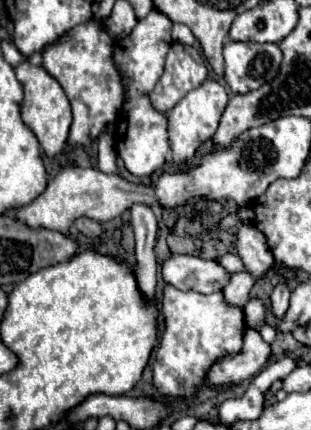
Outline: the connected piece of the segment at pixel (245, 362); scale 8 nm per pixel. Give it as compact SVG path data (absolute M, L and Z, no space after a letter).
M252 328L244 332L244 346L240 354L222 356L206 372L208 386L228 386L238 384L254 376L270 358L270 344L266 344L260 334Z

